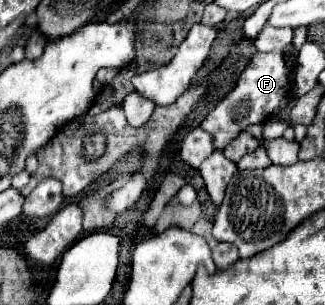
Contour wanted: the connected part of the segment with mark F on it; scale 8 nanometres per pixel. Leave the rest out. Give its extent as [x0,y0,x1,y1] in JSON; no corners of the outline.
[201,51,291,149]

